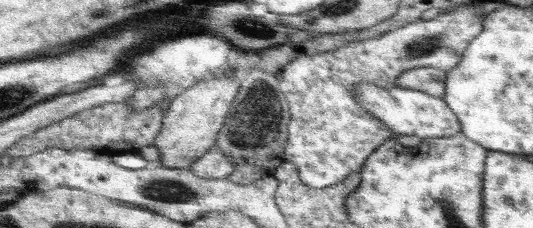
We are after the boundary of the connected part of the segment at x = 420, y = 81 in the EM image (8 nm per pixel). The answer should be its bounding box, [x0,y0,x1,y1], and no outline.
[395,67,446,97]

